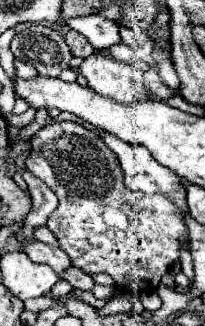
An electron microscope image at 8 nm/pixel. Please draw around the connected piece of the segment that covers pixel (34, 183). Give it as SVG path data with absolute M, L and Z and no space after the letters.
M24 168L22 178L28 184L28 192L30 192L30 198L32 198L32 208L30 208L26 220L24 220L24 228L16 234L20 242L32 240L34 228L36 226L44 226L46 220L48 220L48 216L58 206L58 198L52 194L52 190L44 182L40 182L40 178L36 178L30 170Z

